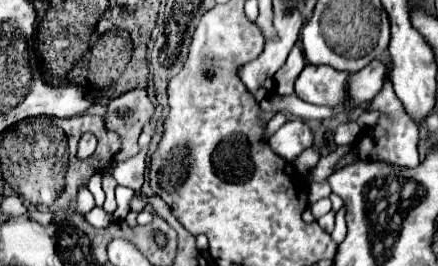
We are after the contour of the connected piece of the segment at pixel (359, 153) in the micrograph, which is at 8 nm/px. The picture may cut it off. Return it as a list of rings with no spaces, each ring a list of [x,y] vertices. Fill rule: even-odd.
[[[385,80],[383,90],[373,98],[371,108],[381,112],[381,120],[375,126],[375,132],[373,130],[363,130],[361,136],[357,138],[351,154],[339,164],[339,168],[349,164],[349,162],[355,162],[355,160],[385,160],[385,162],[391,162],[391,164],[401,166],[401,168],[415,168],[415,166],[419,166],[417,124],[413,124],[411,118],[407,116],[407,112],[403,112],[403,104],[397,100],[389,80]]]

